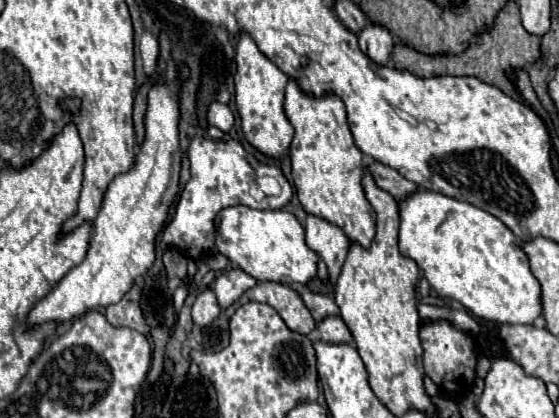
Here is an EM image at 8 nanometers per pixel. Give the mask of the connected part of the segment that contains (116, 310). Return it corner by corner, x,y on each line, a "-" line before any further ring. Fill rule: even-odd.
133,285
131,291
117,305
109,305
105,309
107,321
115,327
129,327
129,329
135,329
135,331
147,335
151,329
143,317
139,301
141,301
141,287

